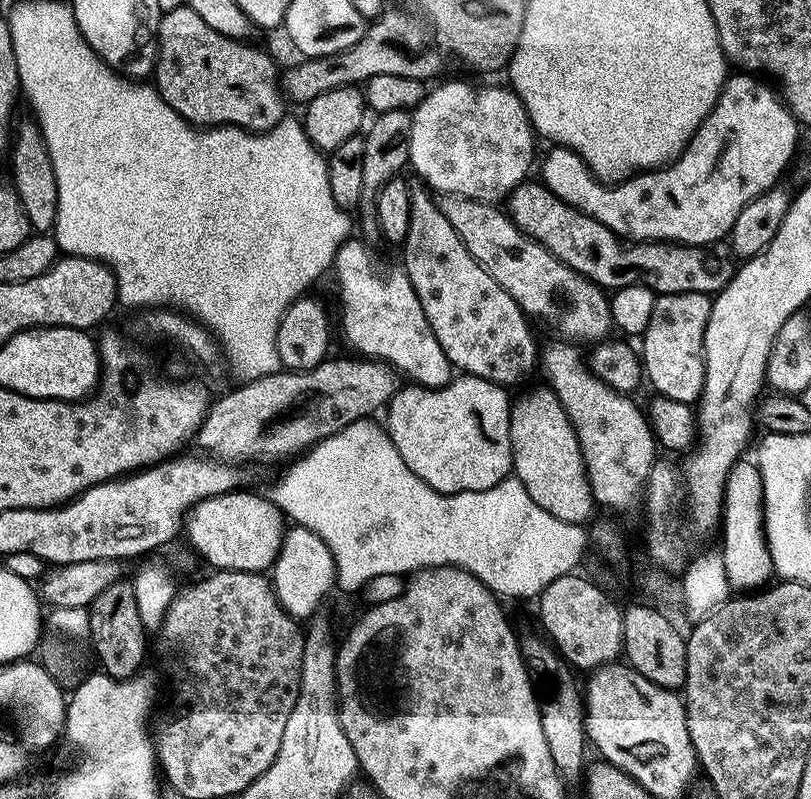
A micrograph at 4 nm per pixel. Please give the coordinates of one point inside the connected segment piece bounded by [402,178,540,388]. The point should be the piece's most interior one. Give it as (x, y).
(484, 333)

